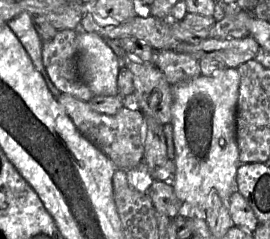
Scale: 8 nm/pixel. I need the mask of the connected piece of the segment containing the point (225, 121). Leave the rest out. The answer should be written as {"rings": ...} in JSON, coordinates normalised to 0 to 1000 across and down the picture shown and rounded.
{"rings":[[[844,280],[819,293],[804,314],[785,318],[741,314],[737,322],[711,331],[704,339],[663,347],[656,356],[637,360],[641,431],[633,448],[633,485],[637,485],[633,523],[641,527],[641,569],[648,607],[648,661],[641,674],[652,695],[652,720],[644,749],[637,749],[633,770],[644,787],[652,820],[678,849],[700,849],[715,862],[752,870],[767,820],[785,799],[796,799],[830,845],[844,845],[852,820],[867,803],[881,799],[874,728],[885,690],[896,686],[885,674],[885,632],[874,586],[874,444],[881,418],[881,368],[885,368],[881,297],[874,285],[844,285]]]}

